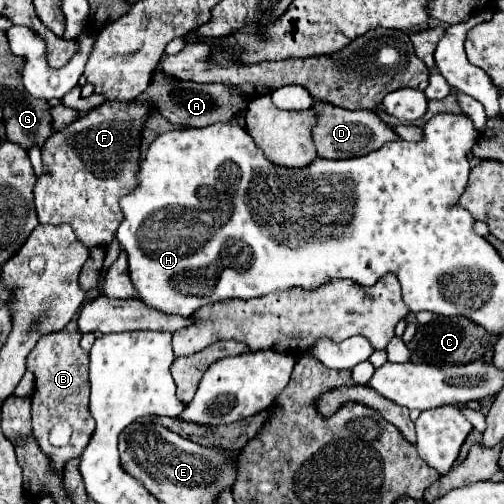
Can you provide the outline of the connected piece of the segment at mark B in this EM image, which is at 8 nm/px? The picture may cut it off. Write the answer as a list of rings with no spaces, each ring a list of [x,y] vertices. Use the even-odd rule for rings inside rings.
[[[80,309],[64,329],[40,337],[26,363],[28,371],[36,375],[36,393],[32,395],[34,437],[38,439],[40,449],[52,457],[56,471],[62,471],[64,463],[72,457],[78,457],[94,433],[94,421],[88,411],[88,353],[80,347],[82,333],[76,323],[78,315]],[[50,432],[54,432],[54,440],[61,442],[62,439],[65,444],[52,444]]]

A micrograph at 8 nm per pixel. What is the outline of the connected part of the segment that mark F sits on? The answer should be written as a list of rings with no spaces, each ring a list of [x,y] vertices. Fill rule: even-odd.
[[[104,101],[100,107],[88,111],[78,121],[68,125],[60,133],[52,133],[42,149],[44,159],[44,175],[36,179],[34,187],[34,201],[36,213],[40,223],[68,223],[74,233],[84,241],[88,247],[102,247],[112,243],[118,225],[124,219],[124,213],[118,205],[120,197],[128,195],[136,185],[136,171],[140,169],[140,141],[144,123],[148,121],[150,113],[154,111],[152,105],[138,103],[138,101]]]

